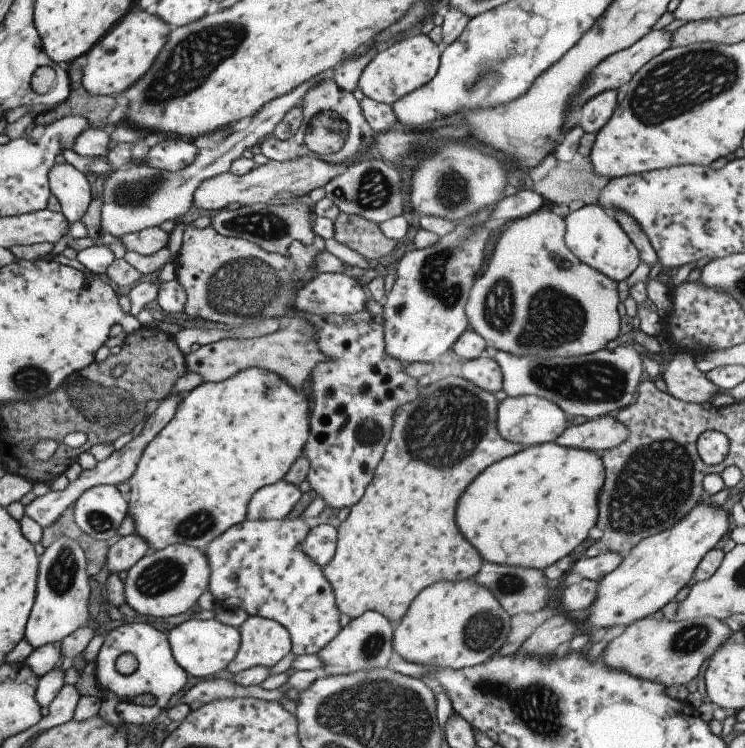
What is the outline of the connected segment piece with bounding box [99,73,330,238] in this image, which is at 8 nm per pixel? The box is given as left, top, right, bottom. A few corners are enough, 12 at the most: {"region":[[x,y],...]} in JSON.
{"region":[[319,73],[179,172],[129,164],[102,183],[101,234],[176,222],[201,181],[271,136]]}

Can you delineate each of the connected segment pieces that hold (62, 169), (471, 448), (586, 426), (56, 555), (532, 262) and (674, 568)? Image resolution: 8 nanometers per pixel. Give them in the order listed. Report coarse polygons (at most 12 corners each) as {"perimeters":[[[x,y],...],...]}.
{"perimeters":[[[53,163],[48,190],[64,220],[79,221],[92,200],[85,175]],[[446,375],[395,408],[322,567],[341,614],[395,624],[482,558],[455,524],[499,436]],[[614,413],[568,426],[557,446],[589,452],[605,450],[627,438]],[[55,538],[38,557],[22,638],[59,643],[89,619],[82,548]],[[564,220],[502,229],[464,313],[487,345],[585,356],[619,339],[617,283]],[[700,501],[597,581],[586,621],[629,626],[691,583],[727,532]]]}

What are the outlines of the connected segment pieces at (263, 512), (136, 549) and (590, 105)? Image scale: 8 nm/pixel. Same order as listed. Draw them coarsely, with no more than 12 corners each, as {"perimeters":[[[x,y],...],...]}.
{"perimeters":[[[283,479],[251,495],[245,520],[284,519],[301,494]],[[135,533],[120,537],[106,550],[110,573],[129,570],[149,552]],[[616,90],[580,105],[577,126],[595,134],[617,106]]]}

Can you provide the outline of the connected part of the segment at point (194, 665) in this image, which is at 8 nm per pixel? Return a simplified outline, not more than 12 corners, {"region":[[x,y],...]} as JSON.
{"region":[[186,619],[166,633],[175,662],[193,678],[224,670],[238,629]]}

